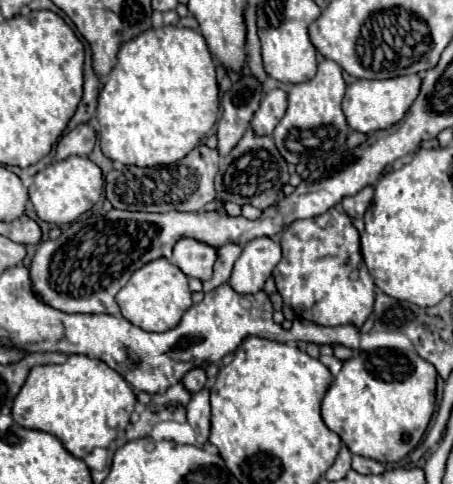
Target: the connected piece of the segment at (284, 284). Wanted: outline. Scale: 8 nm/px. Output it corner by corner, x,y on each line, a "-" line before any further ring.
332,208
316,218
296,220
284,230
280,244
282,244
282,260
274,268
274,278
284,304
292,306
294,312
300,314
302,318
316,322
320,326
354,324
360,328
366,322
366,318
374,310
374,282
360,254
358,230
354,228
352,220
344,212

